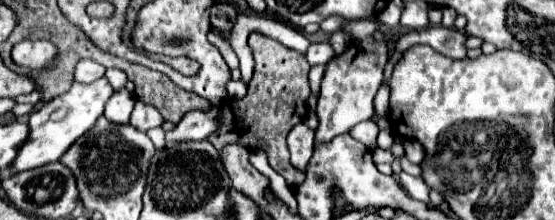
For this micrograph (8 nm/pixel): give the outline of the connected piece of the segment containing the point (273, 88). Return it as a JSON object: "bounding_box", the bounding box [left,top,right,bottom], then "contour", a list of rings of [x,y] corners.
{"bounding_box":[206,32,311,188],"contour":[[[257,32],[250,34],[248,46],[252,48],[254,56],[254,72],[247,85],[247,94],[240,100],[230,100],[230,104],[226,102],[220,108],[220,128],[206,140],[212,142],[216,150],[222,150],[230,143],[238,143],[250,150],[256,150],[260,142],[264,142],[270,166],[284,177],[290,188],[296,188],[300,186],[300,182],[304,182],[306,174],[290,163],[286,136],[296,124],[304,122],[306,118],[306,101],[311,93],[308,79],[310,66],[302,52],[290,50],[282,46],[278,40]]]}

